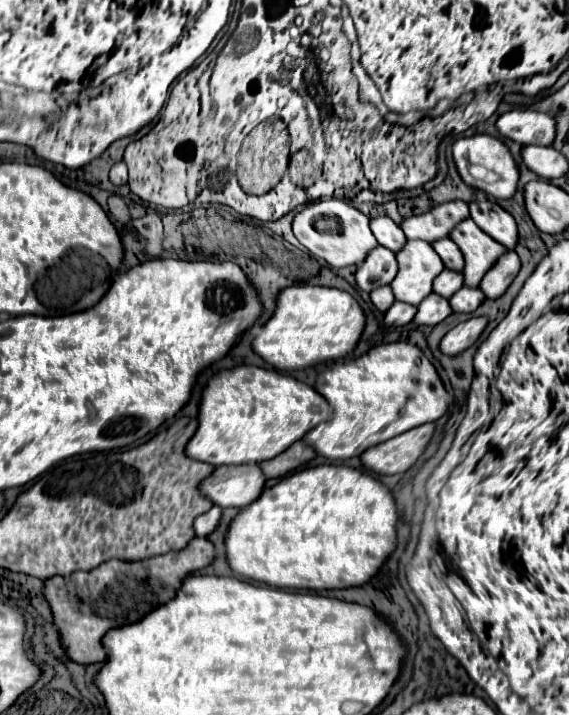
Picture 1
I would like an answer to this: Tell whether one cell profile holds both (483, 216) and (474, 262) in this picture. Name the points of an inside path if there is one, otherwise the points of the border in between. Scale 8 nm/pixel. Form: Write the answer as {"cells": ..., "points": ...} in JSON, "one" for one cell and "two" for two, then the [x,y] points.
{"cells":"two","points":[[470,218],[473,219],[481,231],[484,231],[490,238],[498,241],[508,250]]}

